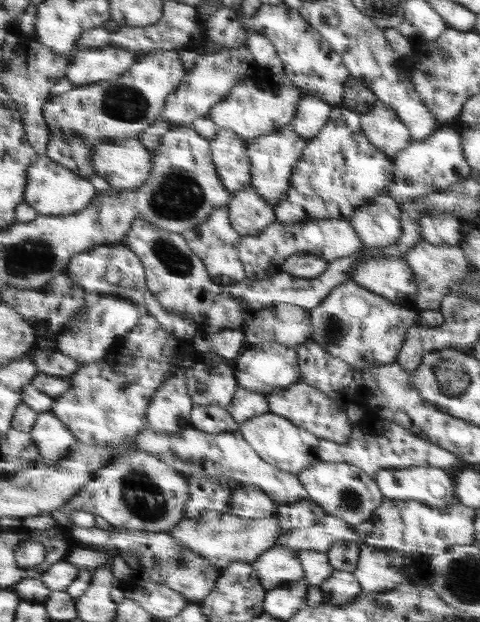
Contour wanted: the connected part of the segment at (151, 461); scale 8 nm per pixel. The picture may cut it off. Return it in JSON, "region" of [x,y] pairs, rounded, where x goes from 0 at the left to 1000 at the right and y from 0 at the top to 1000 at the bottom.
{"region":[[[288,725],[273,732],[240,735],[171,783],[135,814],[108,823],[123,846],[152,849],[144,825],[177,822],[213,831],[240,849],[313,857],[356,855],[381,834],[398,801],[394,773],[354,746],[340,744],[327,732]]]}

